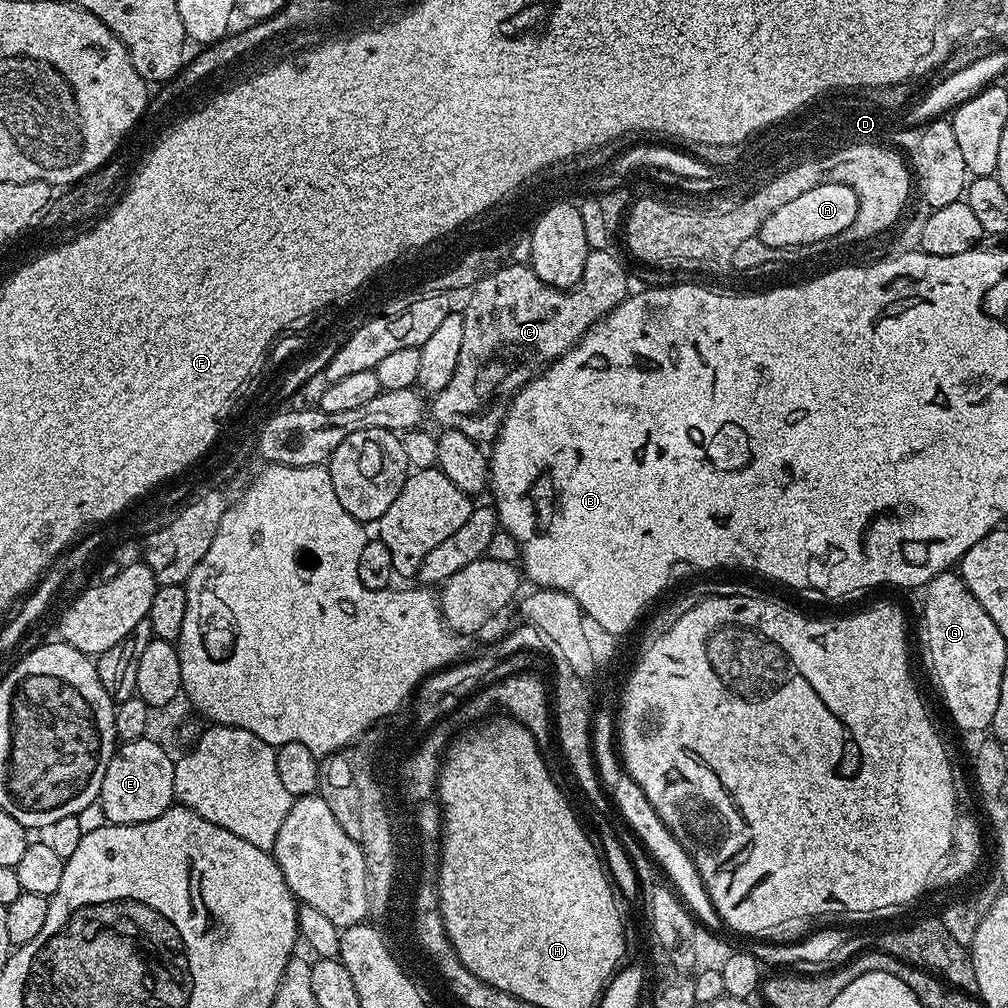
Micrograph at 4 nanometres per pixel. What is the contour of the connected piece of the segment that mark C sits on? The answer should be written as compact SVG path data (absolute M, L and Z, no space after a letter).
M608 250L589 251L582 278L573 288L550 286L542 282L542 278L538 278L538 274L534 274L527 263L511 262L473 285L466 296L468 305L462 308L462 351L458 354L458 366L454 366L454 378L450 378L450 386L446 386L431 401L432 416L441 424L441 429L453 428L477 442L495 441L512 397L519 392L520 387L571 350L593 324L597 324L611 308L618 306L629 295L628 276L610 253Z

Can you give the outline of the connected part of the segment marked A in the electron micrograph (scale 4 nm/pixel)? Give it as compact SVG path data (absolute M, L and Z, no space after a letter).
M823 184L814 186L814 190L806 190L806 194L794 198L794 202L786 202L786 206L778 206L778 210L762 222L758 235L771 248L797 248L848 232L856 224L857 214L858 194L854 194L850 186Z

